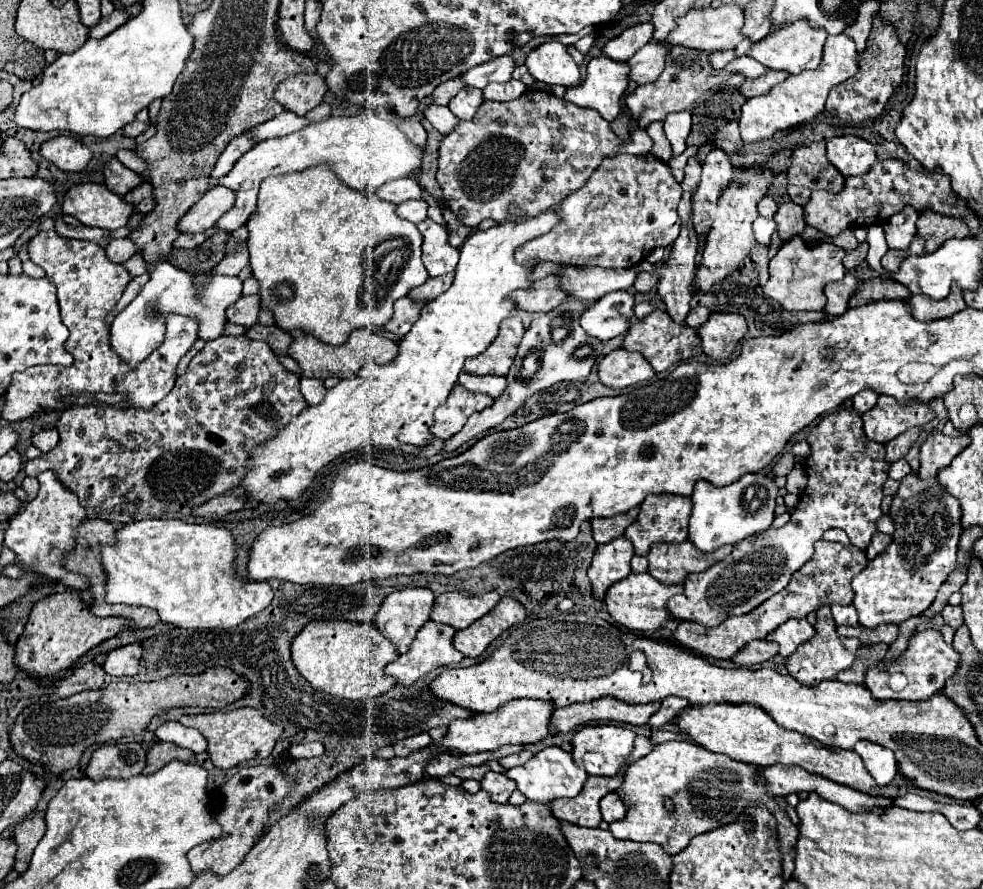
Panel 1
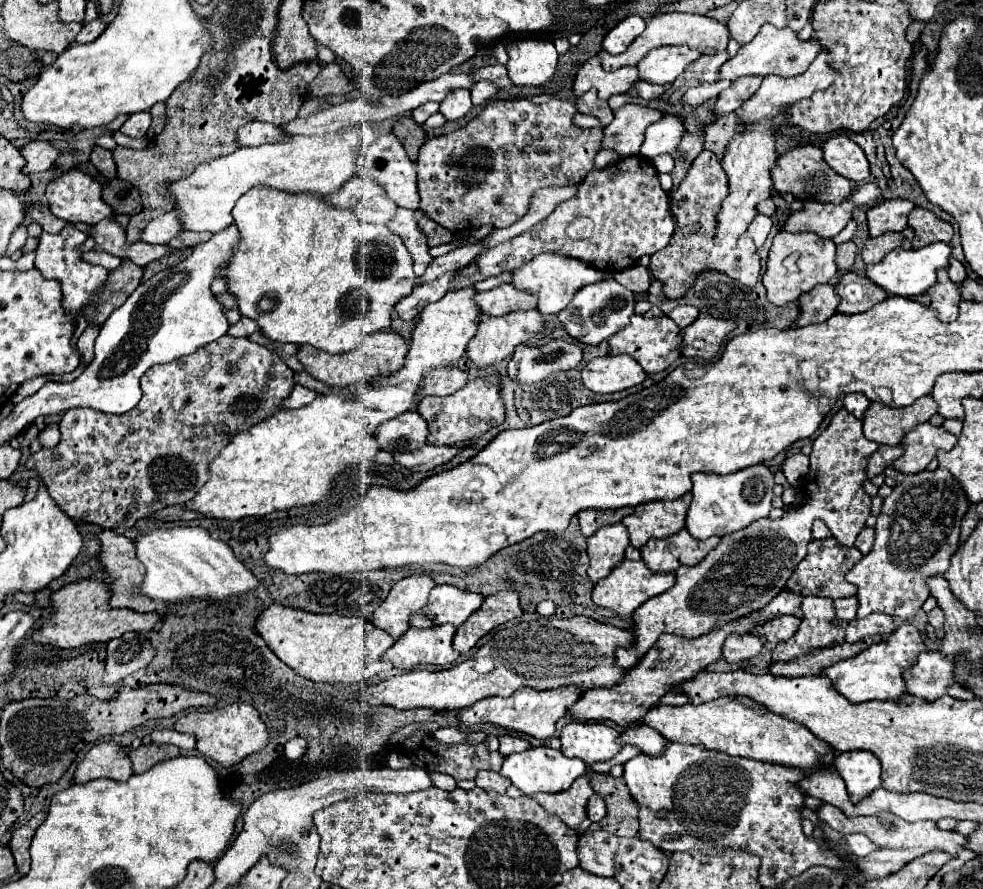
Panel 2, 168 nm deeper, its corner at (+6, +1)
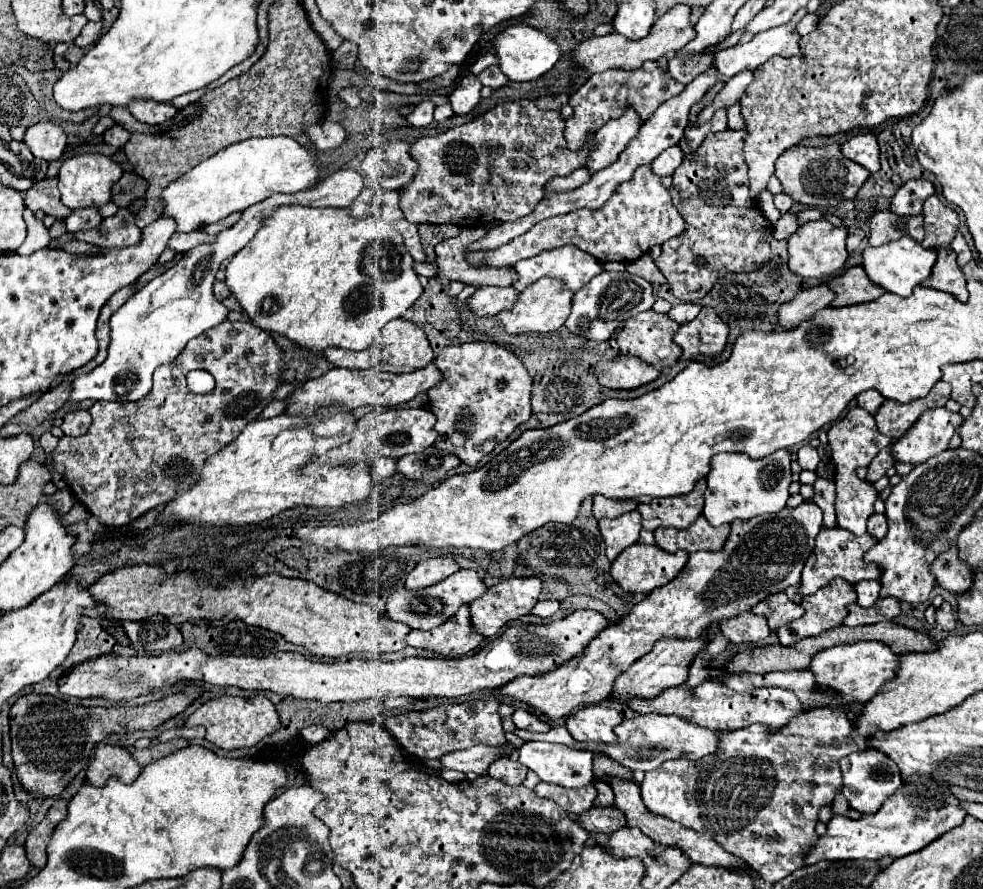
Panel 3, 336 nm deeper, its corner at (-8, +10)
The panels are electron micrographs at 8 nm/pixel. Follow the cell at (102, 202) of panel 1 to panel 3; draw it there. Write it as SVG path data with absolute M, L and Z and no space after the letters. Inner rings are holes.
M90 153L90 155L76 155L66 159L58 173L58 189L62 193L62 203L70 209L86 209L86 207L102 207L112 197L112 185L122 177L122 169L106 155Z

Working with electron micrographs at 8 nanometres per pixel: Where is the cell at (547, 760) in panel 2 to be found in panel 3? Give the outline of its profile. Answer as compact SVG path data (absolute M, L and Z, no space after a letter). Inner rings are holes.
M528 741L518 749L518 761L542 781L562 787L588 785L594 779L592 759L594 755L590 751L578 751L558 743Z

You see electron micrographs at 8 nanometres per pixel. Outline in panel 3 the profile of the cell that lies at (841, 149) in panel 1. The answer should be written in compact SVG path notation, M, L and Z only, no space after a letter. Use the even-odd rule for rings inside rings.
M872 133L854 135L844 145L840 145L840 151L842 151L844 157L866 167L870 173L876 173L880 169L878 141L876 141L876 135L872 135Z

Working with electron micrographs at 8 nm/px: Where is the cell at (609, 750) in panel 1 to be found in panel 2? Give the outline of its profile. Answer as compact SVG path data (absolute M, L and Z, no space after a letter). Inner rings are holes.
M570 722L560 732L560 750L564 756L580 758L586 764L604 762L620 752L616 736L618 732L604 722Z

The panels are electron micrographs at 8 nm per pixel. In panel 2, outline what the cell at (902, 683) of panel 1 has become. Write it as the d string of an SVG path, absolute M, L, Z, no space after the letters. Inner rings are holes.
M902 624L898 630L892 632L892 636L888 636L880 644L872 644L852 658L824 668L822 676L826 676L832 682L832 688L836 688L836 692L840 692L852 704L870 700L896 700L904 694L902 670L910 668L912 662L916 662L916 656L924 650L928 650L928 646L924 644L924 634L912 624Z

